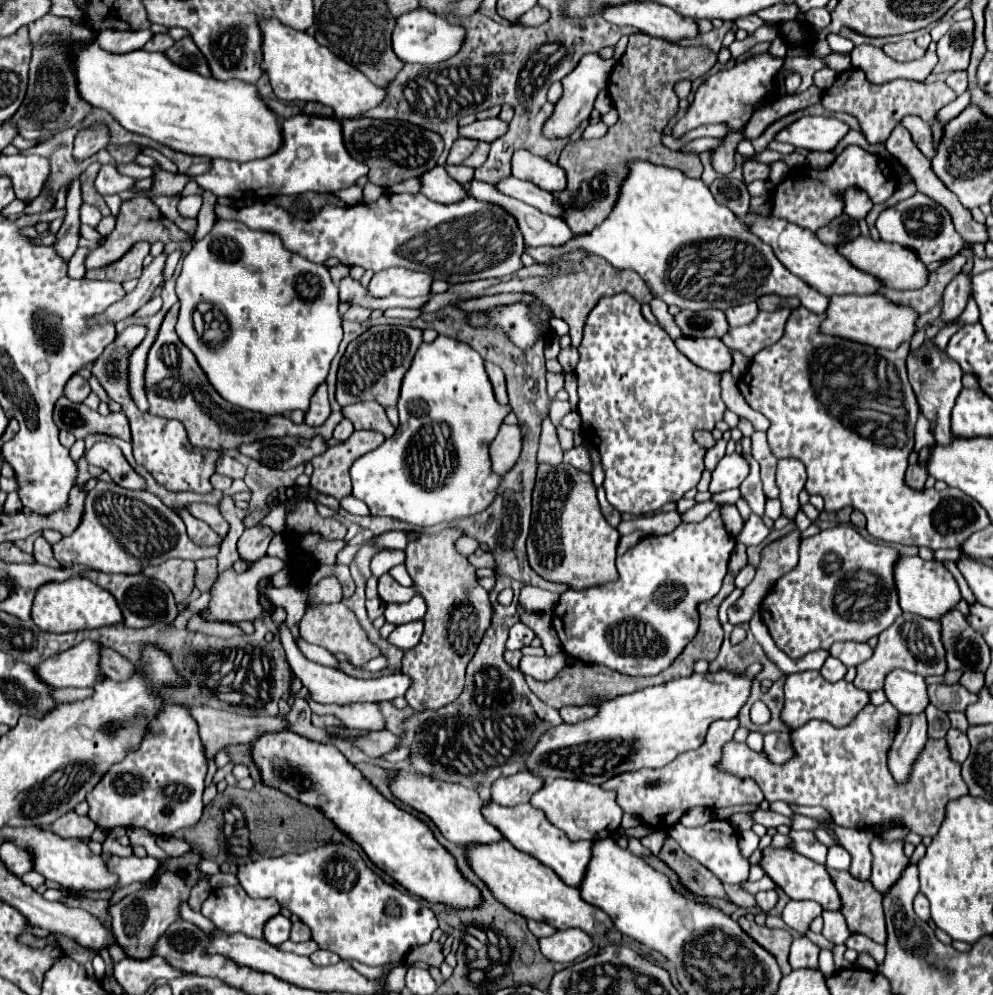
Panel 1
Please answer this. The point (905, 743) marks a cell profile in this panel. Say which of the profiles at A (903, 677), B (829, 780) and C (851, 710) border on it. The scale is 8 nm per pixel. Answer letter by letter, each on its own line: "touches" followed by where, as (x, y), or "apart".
A: touches (911, 713)
B: touches (913, 760)
C: apart

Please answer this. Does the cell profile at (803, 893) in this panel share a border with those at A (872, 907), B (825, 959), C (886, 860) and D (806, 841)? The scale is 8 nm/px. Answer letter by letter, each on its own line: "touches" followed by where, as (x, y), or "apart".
A: touches (836, 888)
B: apart
C: apart
D: touches (805, 856)

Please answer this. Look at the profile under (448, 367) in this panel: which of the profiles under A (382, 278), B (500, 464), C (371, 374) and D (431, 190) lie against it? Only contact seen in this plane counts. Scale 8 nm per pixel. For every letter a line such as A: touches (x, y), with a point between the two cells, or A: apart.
A: apart
B: touches (488, 452)
C: touches (405, 373)
D: apart

